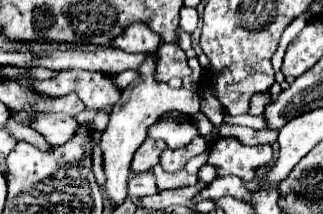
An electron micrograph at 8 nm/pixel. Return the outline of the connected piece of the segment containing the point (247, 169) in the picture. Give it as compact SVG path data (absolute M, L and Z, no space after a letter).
M219 137L209 148L207 165L217 169L217 177L237 175L245 181L257 179L257 171L273 163L271 145L243 147L233 137Z

